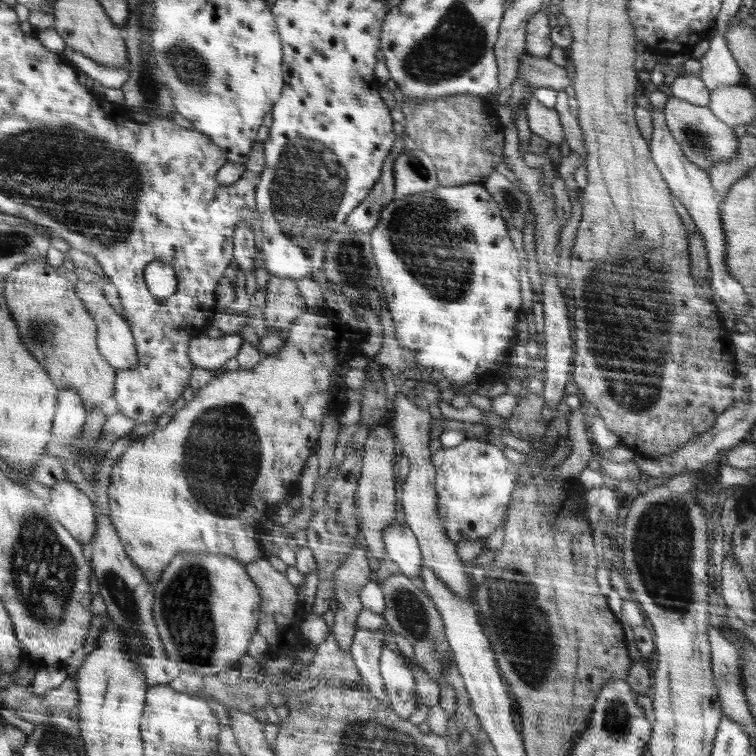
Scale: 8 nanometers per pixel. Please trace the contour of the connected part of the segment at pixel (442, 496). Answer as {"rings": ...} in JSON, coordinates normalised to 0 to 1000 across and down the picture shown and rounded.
{"rings":[[[616,579],[606,590],[571,601],[578,620],[579,679],[595,714],[643,713],[665,693],[687,622],[646,582]]]}

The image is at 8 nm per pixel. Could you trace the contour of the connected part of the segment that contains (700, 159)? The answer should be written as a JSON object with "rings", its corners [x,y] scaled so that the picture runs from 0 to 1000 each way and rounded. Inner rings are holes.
{"rings":[[[888,128],[882,132],[877,149],[888,179],[903,198],[905,206],[911,209],[917,218],[937,228],[946,214],[970,210],[976,181],[971,179],[970,168],[952,159],[935,140],[919,139]]]}

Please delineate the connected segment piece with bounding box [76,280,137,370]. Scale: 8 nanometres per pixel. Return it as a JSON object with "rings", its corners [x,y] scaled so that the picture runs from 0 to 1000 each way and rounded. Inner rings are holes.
{"rings":[[[102,373],[103,389],[112,397],[118,411],[128,425],[131,439],[131,459],[135,471],[140,472],[151,487],[171,488],[181,480],[179,450],[163,418],[148,407],[140,397],[135,378],[130,374]]]}

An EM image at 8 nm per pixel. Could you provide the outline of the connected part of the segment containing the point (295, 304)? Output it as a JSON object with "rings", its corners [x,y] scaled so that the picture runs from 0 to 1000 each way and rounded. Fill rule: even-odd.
{"rings":[[[360,365],[351,384],[351,406],[345,410],[354,433],[376,442],[406,410],[392,369]]]}

